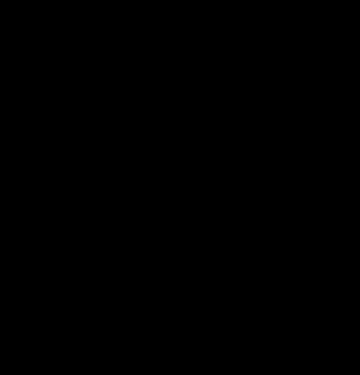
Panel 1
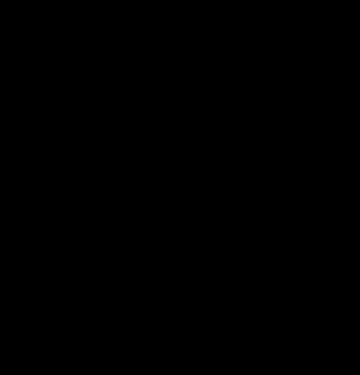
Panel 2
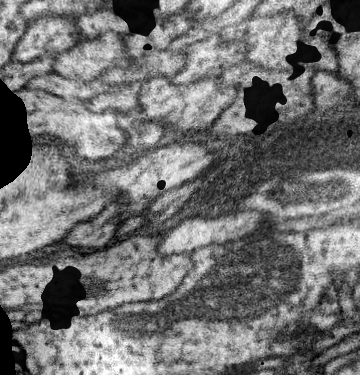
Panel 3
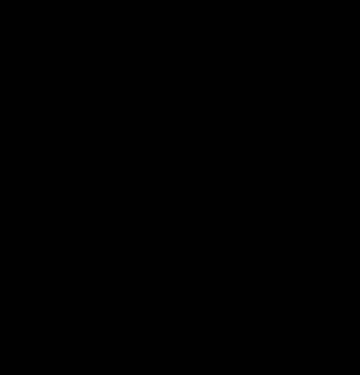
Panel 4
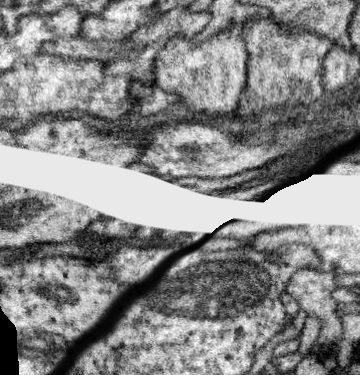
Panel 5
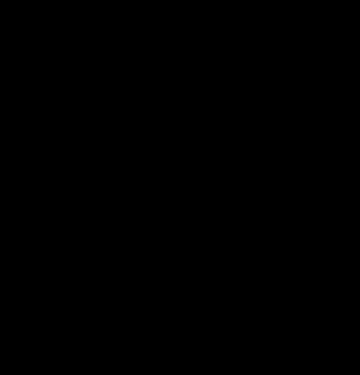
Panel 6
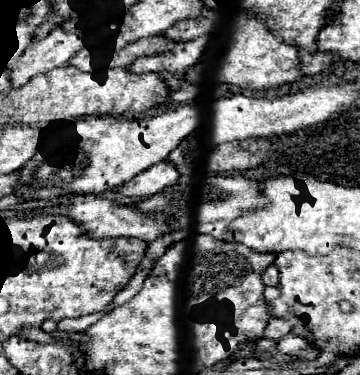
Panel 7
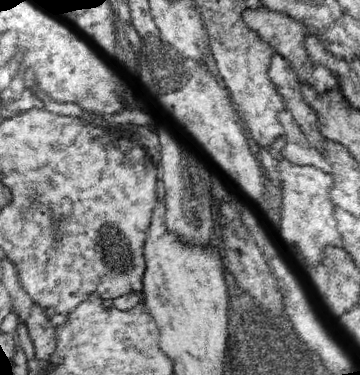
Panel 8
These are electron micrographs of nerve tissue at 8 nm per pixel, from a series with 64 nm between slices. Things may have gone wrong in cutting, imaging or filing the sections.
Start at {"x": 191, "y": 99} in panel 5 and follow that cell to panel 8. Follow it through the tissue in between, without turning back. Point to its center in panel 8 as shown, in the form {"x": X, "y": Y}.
{"x": 307, "y": 216}

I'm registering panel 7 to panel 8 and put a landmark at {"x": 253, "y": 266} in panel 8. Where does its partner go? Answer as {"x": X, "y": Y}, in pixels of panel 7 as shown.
{"x": 259, "y": 145}

